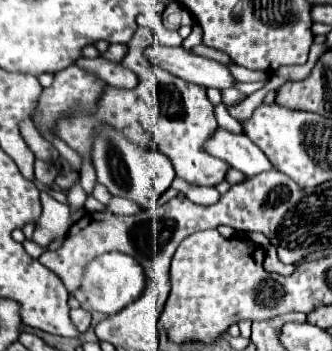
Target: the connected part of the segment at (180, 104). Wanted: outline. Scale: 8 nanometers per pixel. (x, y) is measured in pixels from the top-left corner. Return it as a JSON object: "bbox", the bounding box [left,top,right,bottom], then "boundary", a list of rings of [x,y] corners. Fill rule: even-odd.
{"bbox":[57,27,217,177],"boundary":[[[139,27],[129,43],[129,51],[123,59],[123,65],[137,73],[139,85],[135,89],[117,91],[113,87],[107,87],[101,97],[99,109],[91,121],[87,115],[85,115],[85,119],[83,119],[83,115],[65,119],[65,121],[61,119],[57,125],[57,133],[73,151],[83,155],[83,159],[91,161],[91,149],[93,149],[91,139],[95,135],[95,127],[111,125],[117,131],[121,131],[123,135],[127,135],[127,139],[131,139],[131,141],[137,141],[137,143],[149,141],[147,147],[151,147],[157,153],[167,155],[175,169],[175,175],[179,177],[179,149],[189,149],[189,141],[193,141],[193,139],[209,139],[211,131],[217,129],[217,121],[213,115],[213,105],[207,99],[205,87],[187,83],[187,81],[163,71],[161,67],[147,63],[147,55],[143,55],[143,47],[151,45],[153,41],[155,41],[155,37],[151,35],[151,29]]]}

